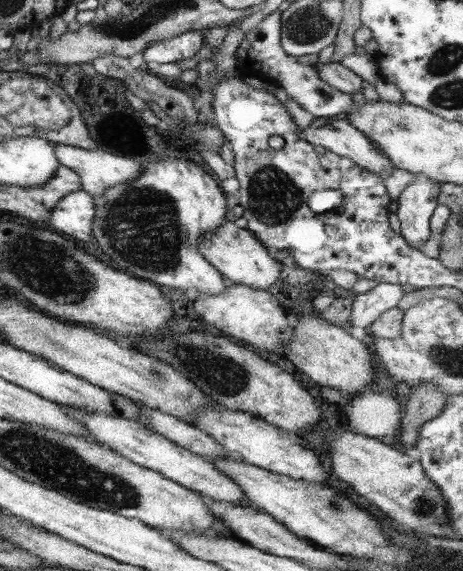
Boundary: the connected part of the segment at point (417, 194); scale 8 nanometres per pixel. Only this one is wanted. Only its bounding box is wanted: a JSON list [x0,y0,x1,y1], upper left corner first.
[397,174,439,249]

